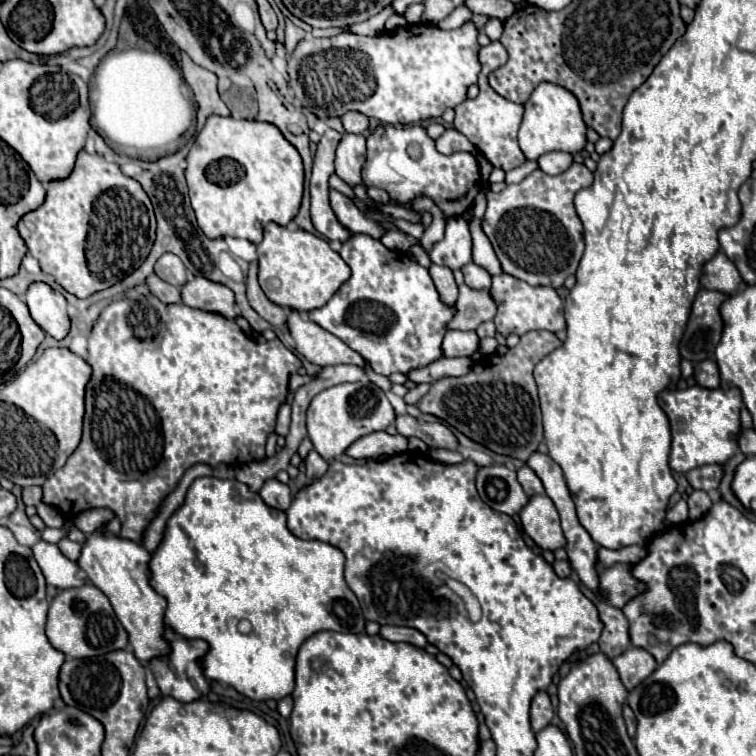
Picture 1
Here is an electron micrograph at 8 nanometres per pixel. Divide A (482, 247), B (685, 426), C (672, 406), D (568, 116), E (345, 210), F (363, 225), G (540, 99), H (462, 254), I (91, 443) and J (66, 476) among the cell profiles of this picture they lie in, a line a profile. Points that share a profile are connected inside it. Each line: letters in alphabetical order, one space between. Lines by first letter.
A
B C
D G
E F
H
I J

